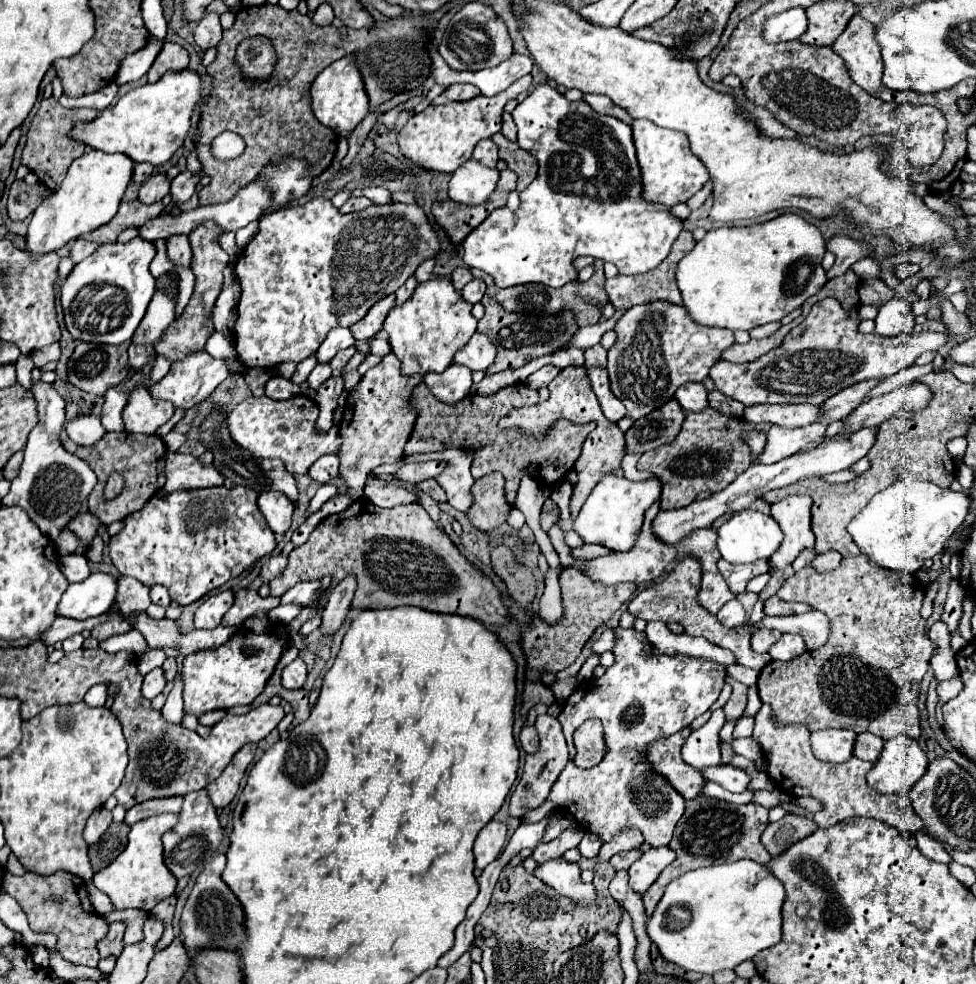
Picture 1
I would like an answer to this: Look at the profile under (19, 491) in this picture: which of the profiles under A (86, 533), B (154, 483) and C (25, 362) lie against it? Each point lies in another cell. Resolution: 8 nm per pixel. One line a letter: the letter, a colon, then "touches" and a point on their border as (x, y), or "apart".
A: touches (76, 516)
B: touches (88, 465)
C: touches (30, 377)

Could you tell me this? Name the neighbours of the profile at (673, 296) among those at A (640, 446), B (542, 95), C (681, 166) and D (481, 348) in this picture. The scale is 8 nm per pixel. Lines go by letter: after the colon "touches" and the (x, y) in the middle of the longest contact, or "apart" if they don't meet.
A: apart
B: touches (659, 263)
C: apart
D: apart

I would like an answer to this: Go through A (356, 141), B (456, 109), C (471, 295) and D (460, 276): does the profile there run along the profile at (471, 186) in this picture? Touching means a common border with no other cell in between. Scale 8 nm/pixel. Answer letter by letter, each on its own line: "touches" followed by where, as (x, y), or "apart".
A: apart
B: touches (461, 165)
C: apart
D: apart

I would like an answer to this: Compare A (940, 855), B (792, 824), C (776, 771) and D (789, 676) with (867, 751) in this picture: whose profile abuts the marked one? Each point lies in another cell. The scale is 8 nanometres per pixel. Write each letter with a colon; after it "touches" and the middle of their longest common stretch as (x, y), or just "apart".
A: apart
B: apart
C: touches (863, 759)
D: touches (872, 733)

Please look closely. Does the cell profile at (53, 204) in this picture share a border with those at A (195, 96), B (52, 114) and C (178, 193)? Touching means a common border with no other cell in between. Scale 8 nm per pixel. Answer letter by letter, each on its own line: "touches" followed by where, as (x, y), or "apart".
A: touches (115, 152)
B: touches (66, 172)
C: apart

